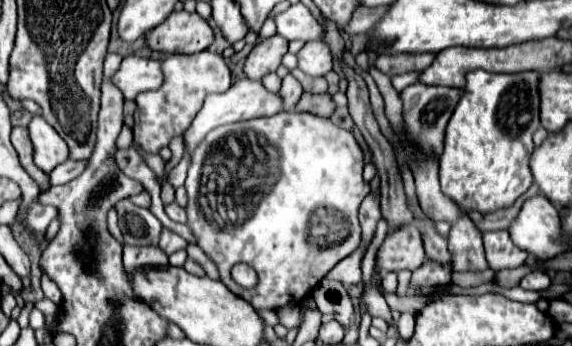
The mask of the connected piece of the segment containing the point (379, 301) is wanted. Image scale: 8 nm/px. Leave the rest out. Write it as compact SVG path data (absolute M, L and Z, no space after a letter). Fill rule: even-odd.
M373 275L373 279L371 279L369 287L367 287L365 295L363 295L365 305L367 305L367 309L369 309L369 313L371 313L373 317L381 317L381 315L383 315L383 319L385 319L388 324L393 323L391 309L389 309L389 305L387 305L387 301L385 301L385 297L383 297L383 295L379 295L379 291L377 291L377 281L379 281L379 277L377 277L377 275Z

